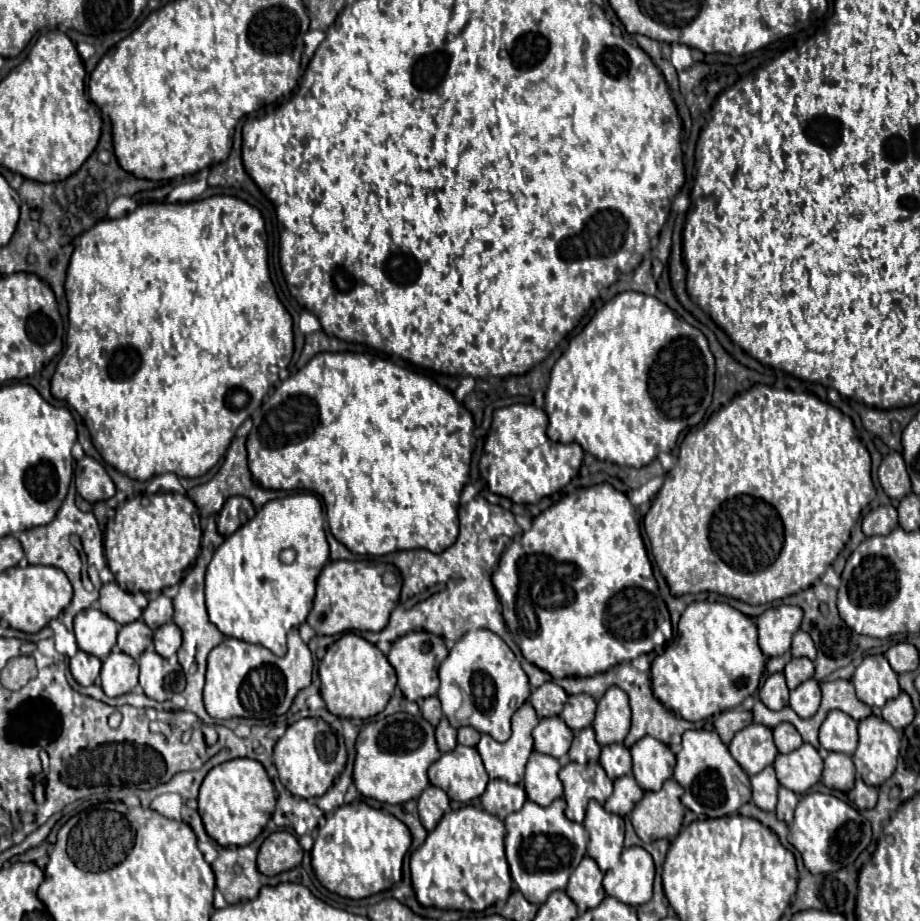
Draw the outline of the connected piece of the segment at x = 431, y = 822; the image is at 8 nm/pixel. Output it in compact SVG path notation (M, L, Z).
M428 786L418 798L418 814L428 832L432 832L444 812L450 808L448 794L438 786Z

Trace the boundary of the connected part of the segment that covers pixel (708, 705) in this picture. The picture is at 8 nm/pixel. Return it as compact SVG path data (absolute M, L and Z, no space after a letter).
M692 602L684 614L680 616L680 622L678 622L678 638L674 642L670 642L666 646L666 652L656 656L652 660L652 670L650 670L650 676L652 676L652 690L656 694L656 698L660 702L664 702L664 706L668 706L668 710L680 714L684 720L690 720L690 722L696 722L696 720L704 720L704 718L710 718L712 714L716 712L722 712L722 710L728 710L728 708L736 708L744 698L748 698L750 694L754 694L758 690L758 684L760 684L760 676L764 672L764 664L766 664L766 656L762 654L760 646L758 646L758 630L756 630L756 624L752 622L752 618L744 616L742 612L738 612L736 608L732 608L730 604L726 602Z

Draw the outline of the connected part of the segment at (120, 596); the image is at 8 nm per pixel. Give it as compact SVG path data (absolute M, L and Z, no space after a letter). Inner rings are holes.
M108 582L100 588L100 610L108 614L118 624L128 624L140 620L144 606L148 606L148 598L142 592L126 592L116 582Z

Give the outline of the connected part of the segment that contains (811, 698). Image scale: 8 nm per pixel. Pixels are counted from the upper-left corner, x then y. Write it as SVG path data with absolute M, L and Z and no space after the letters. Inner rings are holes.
M810 678L790 692L790 708L800 718L810 718L812 714L816 714L820 706L820 698L822 698L820 684L814 678Z

